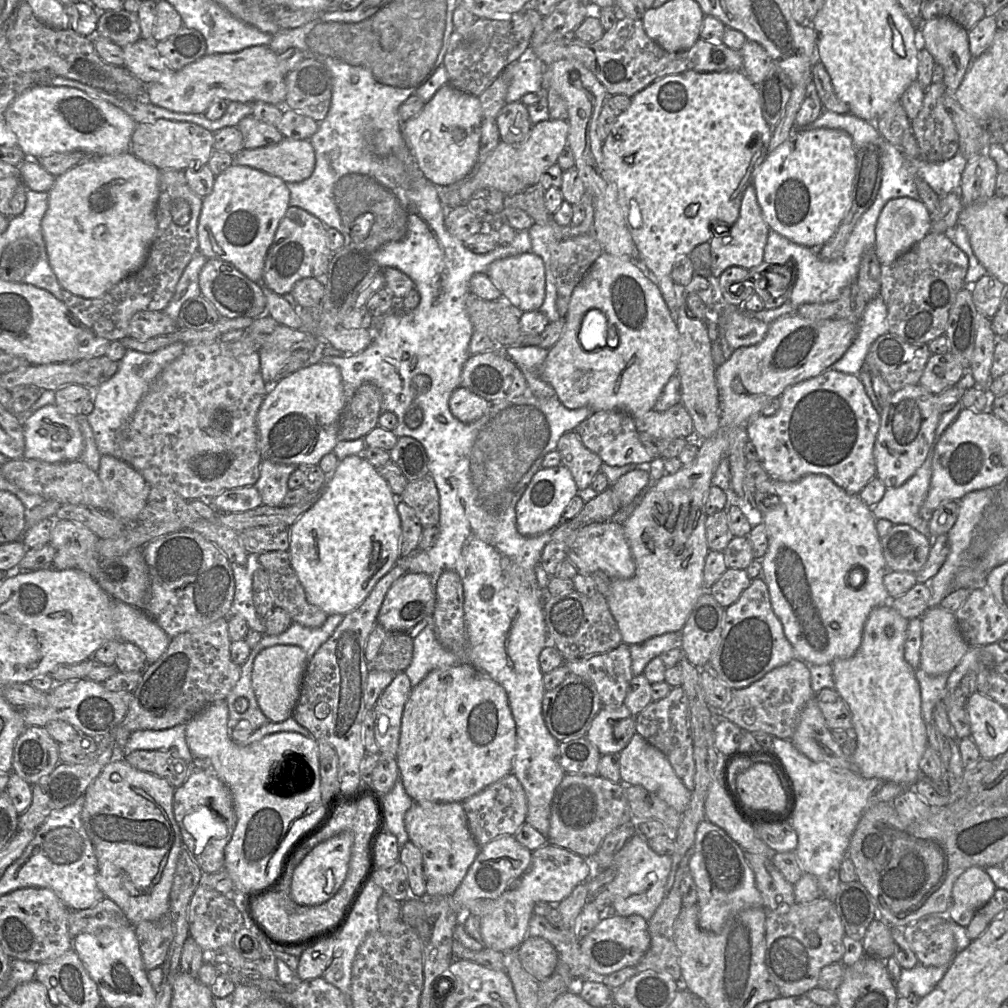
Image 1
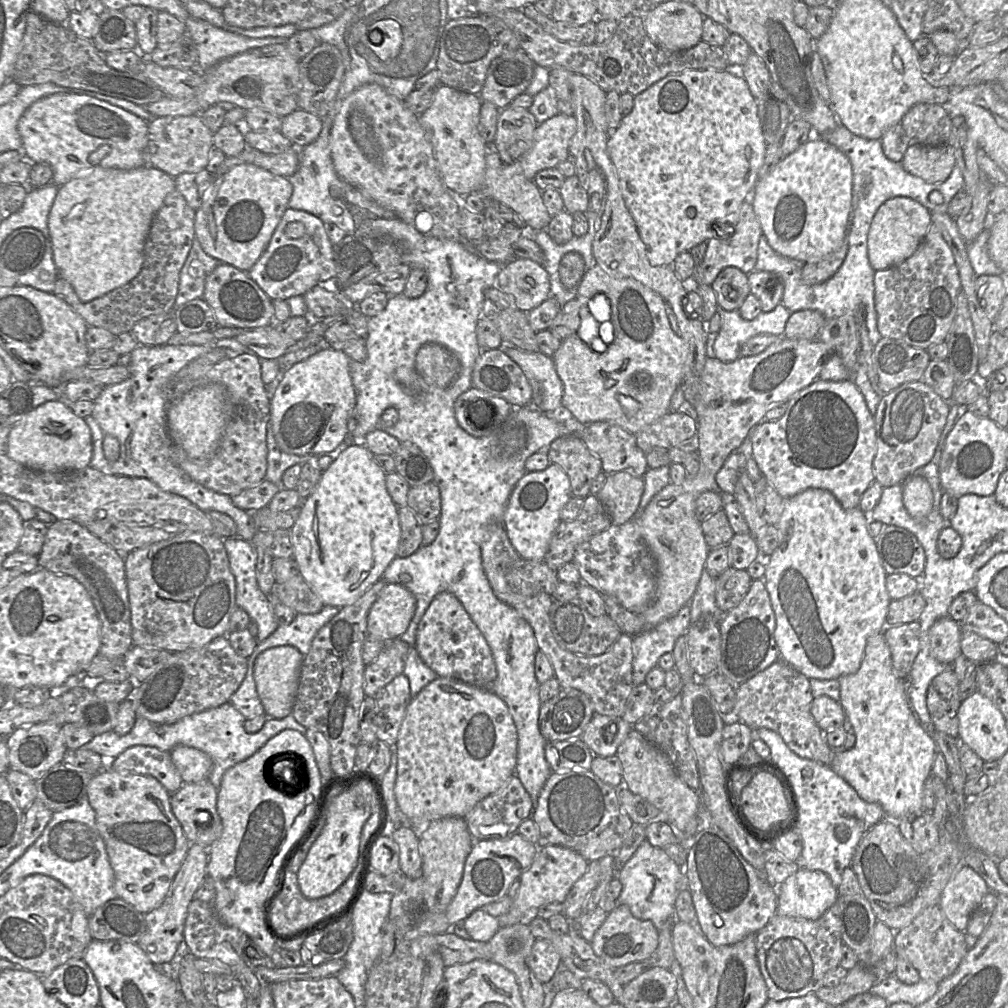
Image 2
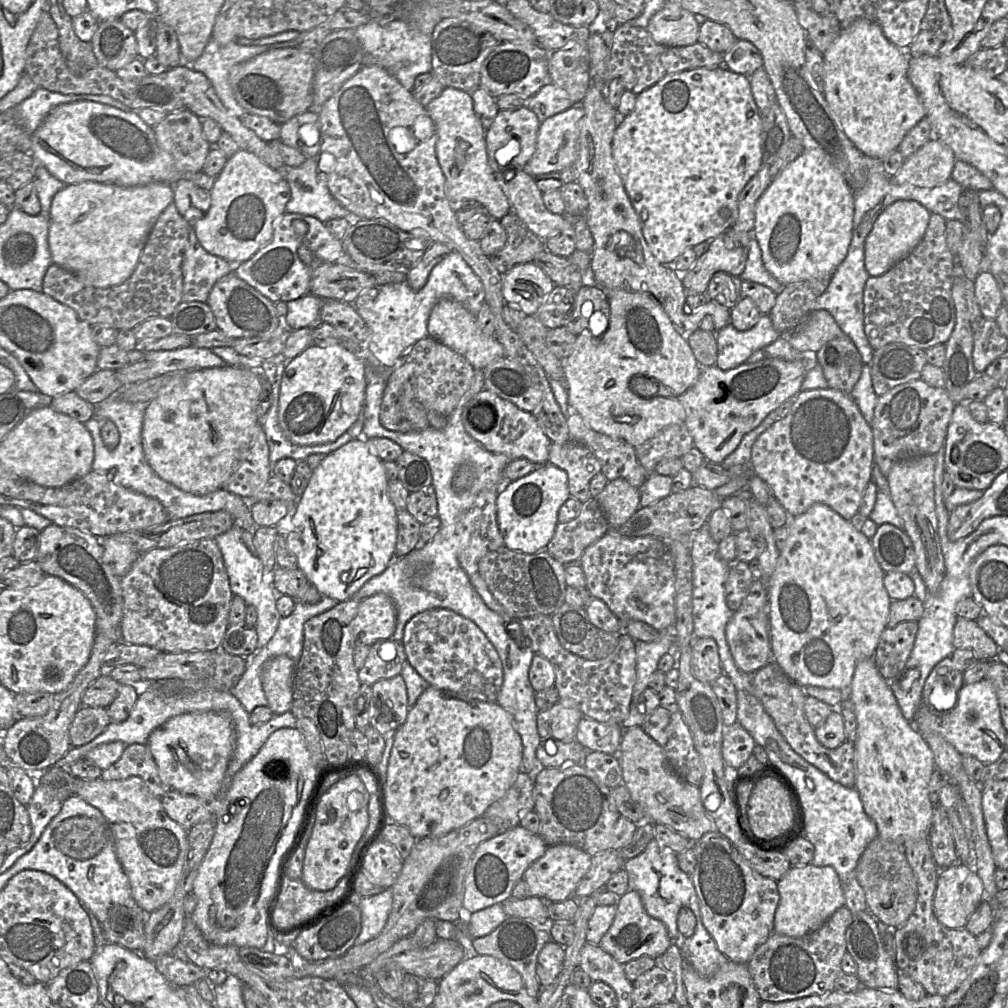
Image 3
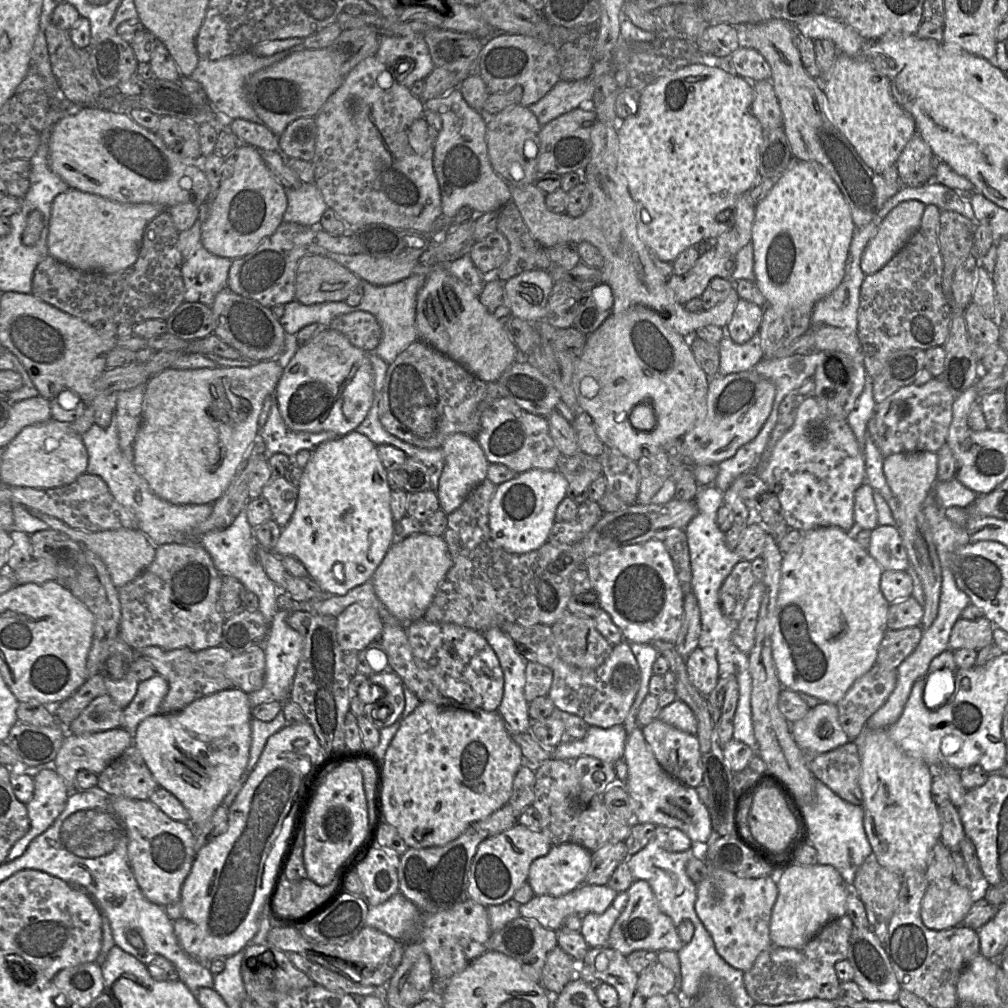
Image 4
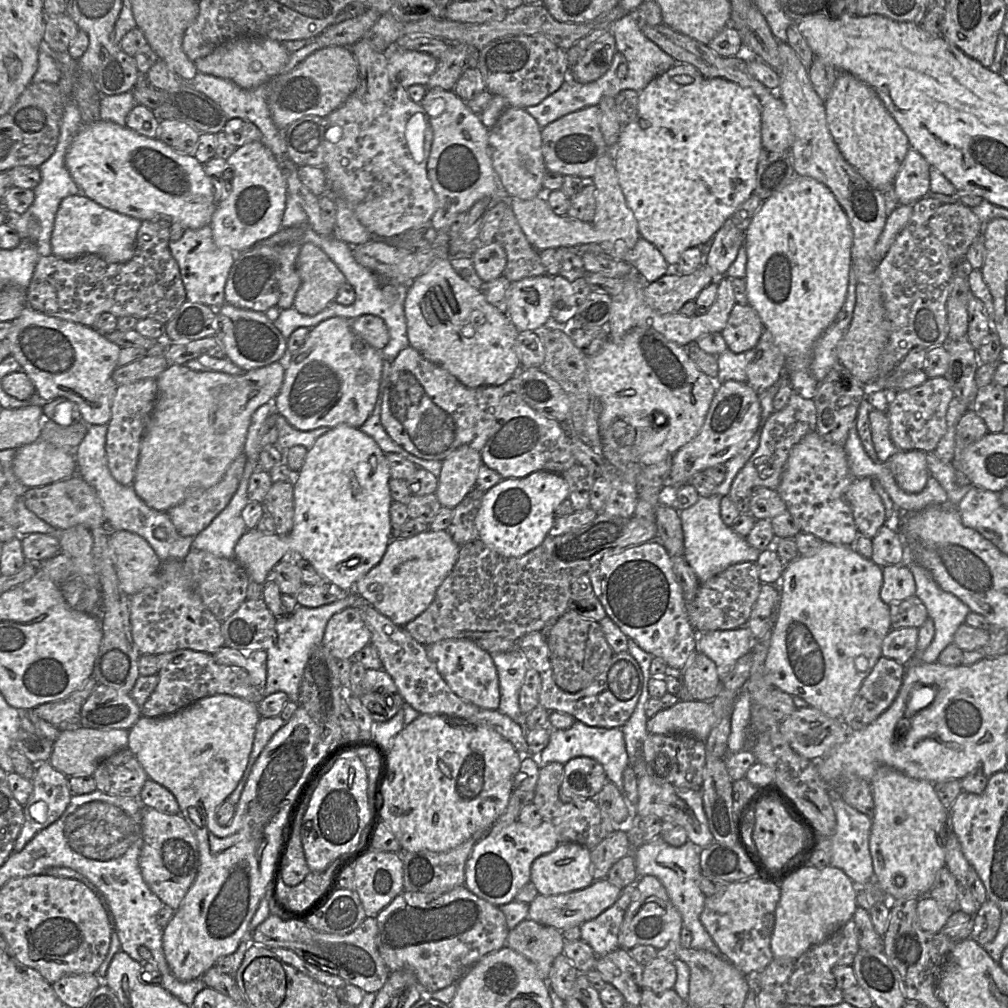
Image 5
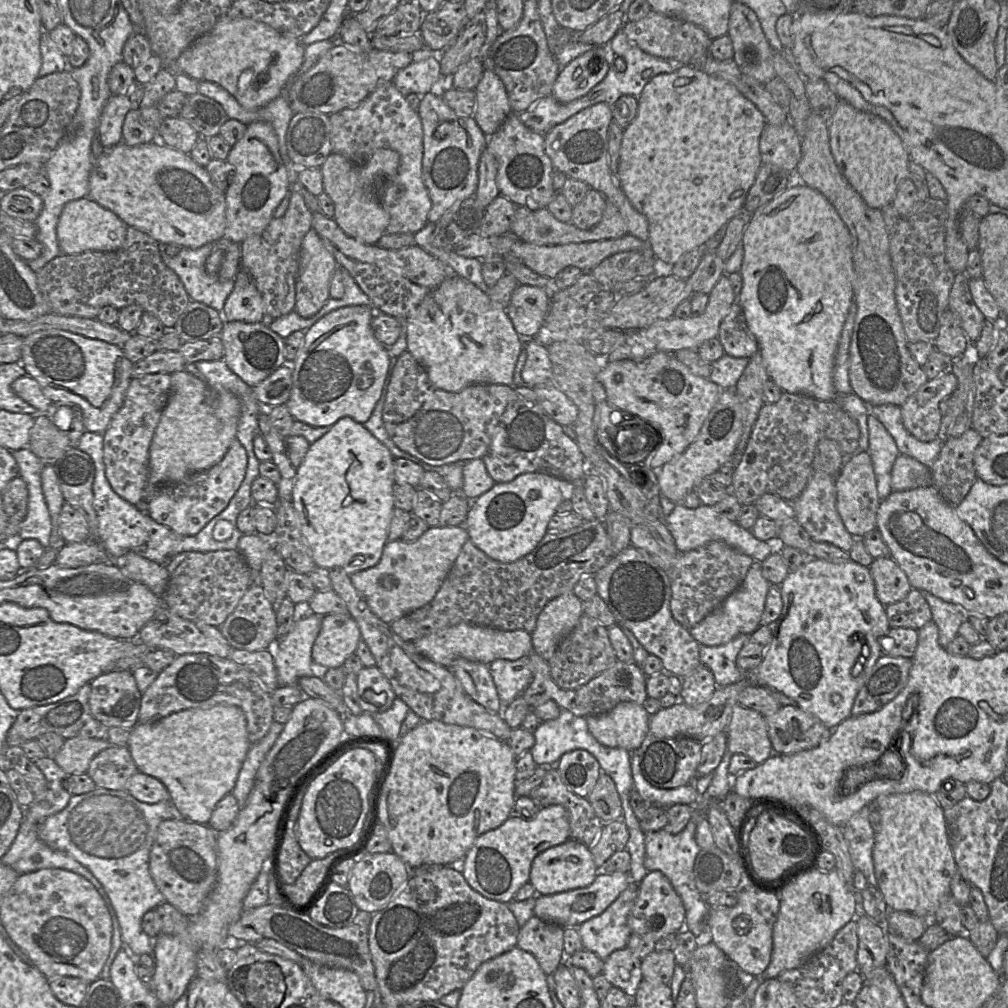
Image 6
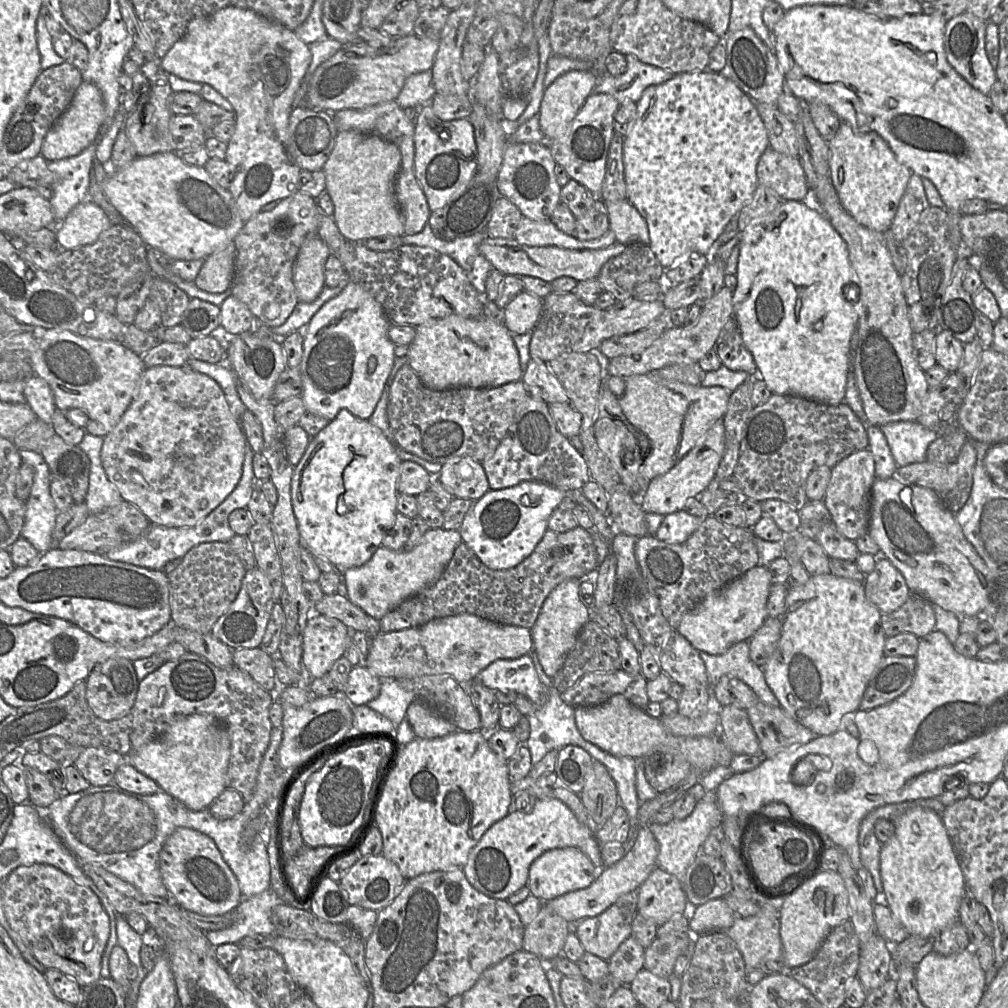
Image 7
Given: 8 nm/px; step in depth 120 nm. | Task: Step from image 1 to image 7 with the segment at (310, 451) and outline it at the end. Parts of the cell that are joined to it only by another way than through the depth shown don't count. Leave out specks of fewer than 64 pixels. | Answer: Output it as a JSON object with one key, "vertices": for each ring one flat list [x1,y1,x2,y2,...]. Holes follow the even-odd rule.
{"vertices":[[350,280,343,290,327,301,303,330,303,355,299,365,302,379,301,398,307,413,333,420,341,410,368,420,381,397,394,365,395,344,388,337,390,325,381,305,364,288]]}

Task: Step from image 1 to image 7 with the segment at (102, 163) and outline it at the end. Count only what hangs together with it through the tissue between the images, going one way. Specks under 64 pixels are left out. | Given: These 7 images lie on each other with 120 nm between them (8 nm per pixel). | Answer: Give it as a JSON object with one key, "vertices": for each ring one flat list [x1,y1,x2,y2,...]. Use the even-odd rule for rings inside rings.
{"vertices":[[87,198,77,204,58,225,56,246,62,250,73,250,92,244,111,226,103,209]]}

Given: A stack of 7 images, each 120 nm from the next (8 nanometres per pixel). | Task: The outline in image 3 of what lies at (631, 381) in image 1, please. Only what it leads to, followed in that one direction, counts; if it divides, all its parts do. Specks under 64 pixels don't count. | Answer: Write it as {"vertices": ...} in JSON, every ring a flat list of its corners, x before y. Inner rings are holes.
{"vertices":[[602,289,609,302,609,319,605,331,594,336,589,329,585,329,577,336,571,354,563,361,570,414,581,415,595,432,624,440,637,448,663,428,685,423,686,414,679,397,697,382,702,367,688,343,687,334,682,334,674,326,653,296,625,289],[638,375,657,382,658,392,655,396,642,398,633,392,630,382]]}

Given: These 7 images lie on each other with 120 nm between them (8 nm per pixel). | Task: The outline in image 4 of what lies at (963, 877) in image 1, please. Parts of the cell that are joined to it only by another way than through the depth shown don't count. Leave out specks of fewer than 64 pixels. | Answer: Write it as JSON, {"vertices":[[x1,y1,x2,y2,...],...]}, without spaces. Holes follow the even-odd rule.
{"vertices":[[943,879,929,884,921,901,921,920,931,930,945,930,962,925,973,901,973,892,961,887,954,879]]}

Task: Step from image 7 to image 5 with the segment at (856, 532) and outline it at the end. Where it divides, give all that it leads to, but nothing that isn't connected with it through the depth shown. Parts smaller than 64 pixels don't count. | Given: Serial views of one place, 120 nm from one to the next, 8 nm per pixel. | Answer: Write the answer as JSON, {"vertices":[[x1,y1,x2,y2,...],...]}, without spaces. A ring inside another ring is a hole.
{"vertices":[[852,478,845,498,852,510,858,533,872,539,887,523,884,504,873,488,872,479]]}

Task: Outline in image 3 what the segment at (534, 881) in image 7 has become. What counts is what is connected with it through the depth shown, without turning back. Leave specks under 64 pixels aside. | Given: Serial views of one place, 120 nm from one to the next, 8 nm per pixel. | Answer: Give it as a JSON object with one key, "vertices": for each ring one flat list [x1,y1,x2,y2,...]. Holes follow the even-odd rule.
{"vertices":[[569,844,548,846,542,857,525,871,523,879,527,885,527,896,540,898,547,903,562,902,573,896,576,887,591,866,591,856]]}

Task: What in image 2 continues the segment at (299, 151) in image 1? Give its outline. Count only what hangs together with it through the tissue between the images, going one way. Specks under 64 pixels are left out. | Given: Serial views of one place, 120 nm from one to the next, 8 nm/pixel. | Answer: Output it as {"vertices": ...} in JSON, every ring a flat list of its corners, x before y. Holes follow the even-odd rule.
{"vertices":[[246,147,244,151,233,157,227,157,213,174,214,179,220,178,234,166,248,163,263,168,275,175,291,177,298,169,298,148,292,147,280,154,266,154,256,149]]}

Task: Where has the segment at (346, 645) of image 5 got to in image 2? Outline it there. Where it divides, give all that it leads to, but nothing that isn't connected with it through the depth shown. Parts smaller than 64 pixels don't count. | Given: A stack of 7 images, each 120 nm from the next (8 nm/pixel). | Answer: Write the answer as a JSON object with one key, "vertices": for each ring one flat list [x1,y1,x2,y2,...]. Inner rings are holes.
{"vertices":[[389,583,380,591,367,614,367,632,382,641,400,638,415,613,416,599,405,587]]}

